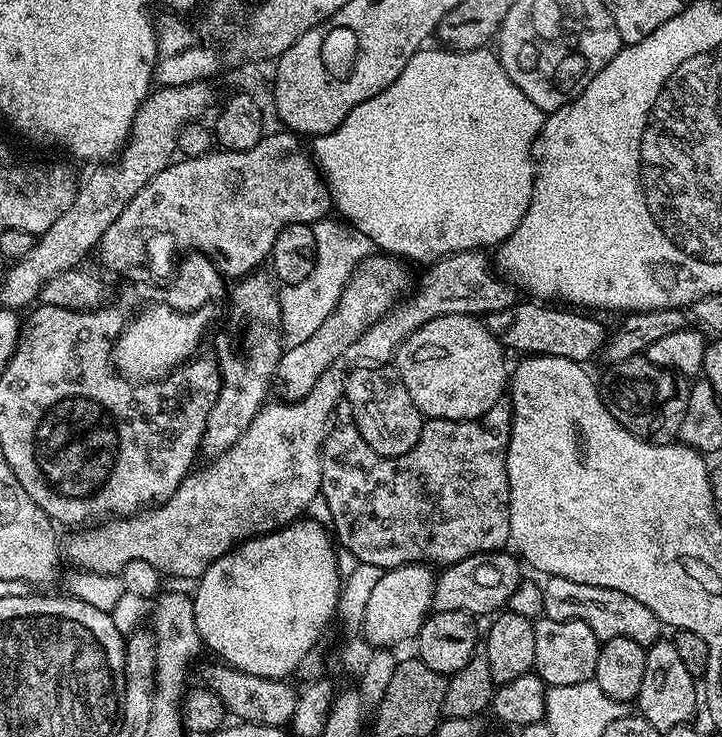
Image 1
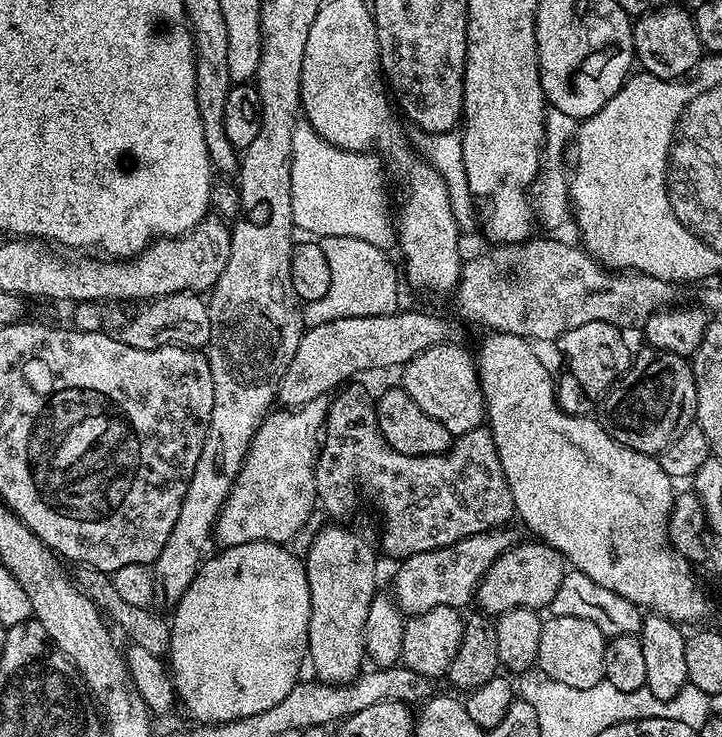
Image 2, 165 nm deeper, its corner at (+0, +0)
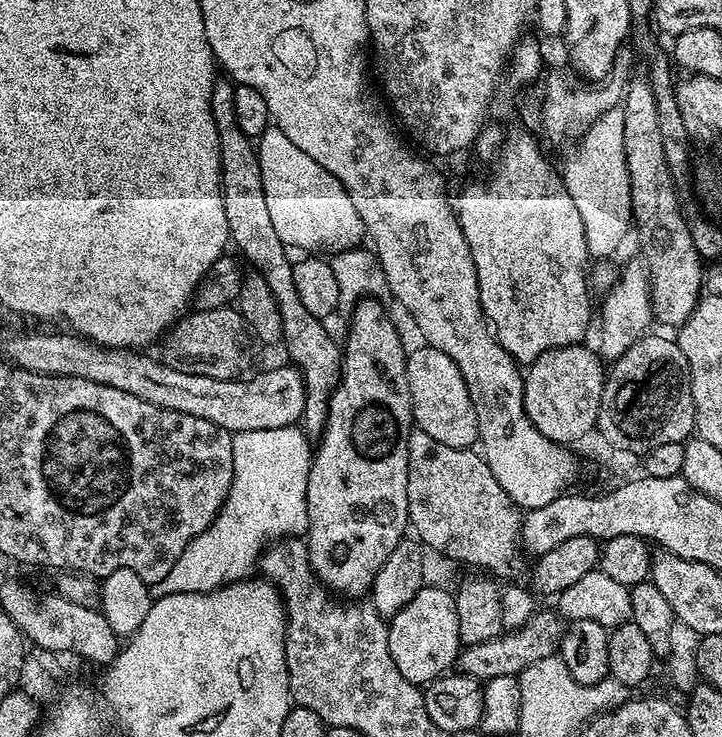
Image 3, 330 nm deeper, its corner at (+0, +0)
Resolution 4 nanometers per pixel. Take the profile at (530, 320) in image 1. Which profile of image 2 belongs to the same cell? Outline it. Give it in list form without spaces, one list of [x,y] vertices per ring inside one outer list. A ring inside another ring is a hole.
[[[405,310],[396,311],[388,316],[337,318],[332,322],[314,325],[305,331],[304,337],[298,342],[298,350],[294,350],[294,362],[290,362],[286,374],[280,379],[279,403],[288,410],[301,408],[306,402],[314,402],[335,393],[341,386],[359,377],[356,376],[359,372],[372,372],[375,368],[392,368],[395,364],[406,365],[418,354],[434,346],[459,341],[459,336],[459,330],[448,320],[431,316],[428,312]]]

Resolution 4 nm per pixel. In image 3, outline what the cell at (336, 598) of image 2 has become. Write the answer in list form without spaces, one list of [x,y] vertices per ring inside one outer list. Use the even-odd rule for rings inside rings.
[[[376,298],[363,299],[350,313],[352,325],[348,328],[348,341],[343,341],[342,359],[340,361],[340,385],[332,392],[330,406],[328,407],[328,421],[324,432],[314,448],[308,485],[306,486],[306,498],[308,499],[308,531],[306,543],[308,546],[308,564],[313,574],[323,582],[329,592],[340,598],[360,598],[363,594],[371,593],[372,583],[382,570],[382,562],[394,554],[396,547],[405,539],[404,531],[409,531],[408,523],[408,495],[406,494],[406,482],[408,481],[408,443],[414,427],[412,419],[412,399],[410,398],[410,382],[408,381],[408,357],[406,347],[400,341],[400,332],[396,329],[394,321],[388,317],[386,309],[380,305]]]

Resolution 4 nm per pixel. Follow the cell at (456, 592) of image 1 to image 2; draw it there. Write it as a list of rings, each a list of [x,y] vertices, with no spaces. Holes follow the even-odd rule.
[[[532,543],[536,544],[513,546],[492,563],[474,597],[475,603],[480,603],[481,613],[499,614],[515,608],[544,610],[551,605],[554,594],[558,594],[558,586],[562,586],[566,561],[558,550],[554,550],[548,544]]]

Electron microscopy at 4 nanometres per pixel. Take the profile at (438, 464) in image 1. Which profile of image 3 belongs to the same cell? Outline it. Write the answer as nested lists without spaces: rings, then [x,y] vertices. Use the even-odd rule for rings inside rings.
[[[220,78],[213,83],[210,110],[214,114],[214,126],[218,130],[220,147],[220,189],[222,206],[226,210],[226,226],[231,247],[245,261],[249,260],[253,269],[263,273],[266,285],[270,286],[281,314],[282,344],[288,347],[288,356],[299,368],[304,379],[304,415],[302,431],[309,441],[319,441],[328,421],[328,407],[332,392],[340,385],[340,361],[342,348],[330,333],[324,329],[325,321],[310,314],[298,298],[292,273],[293,261],[288,260],[289,249],[278,238],[270,209],[266,206],[266,190],[262,186],[262,166],[260,154],[253,137],[242,134],[234,118],[234,90],[236,84],[231,79]],[[224,79],[224,80],[223,80]],[[240,252],[241,253],[240,253]],[[244,256],[245,257],[244,257]]]

